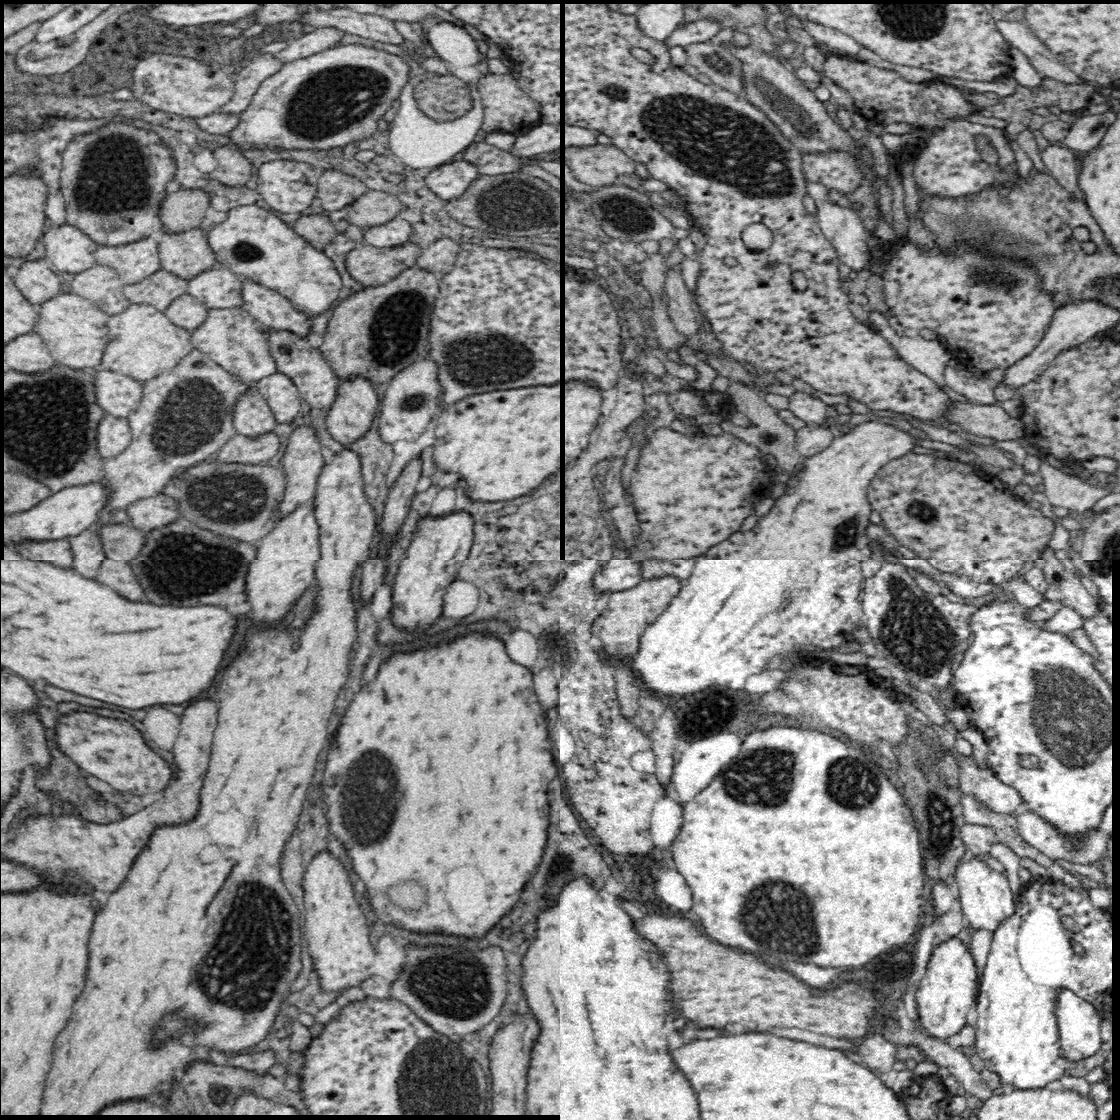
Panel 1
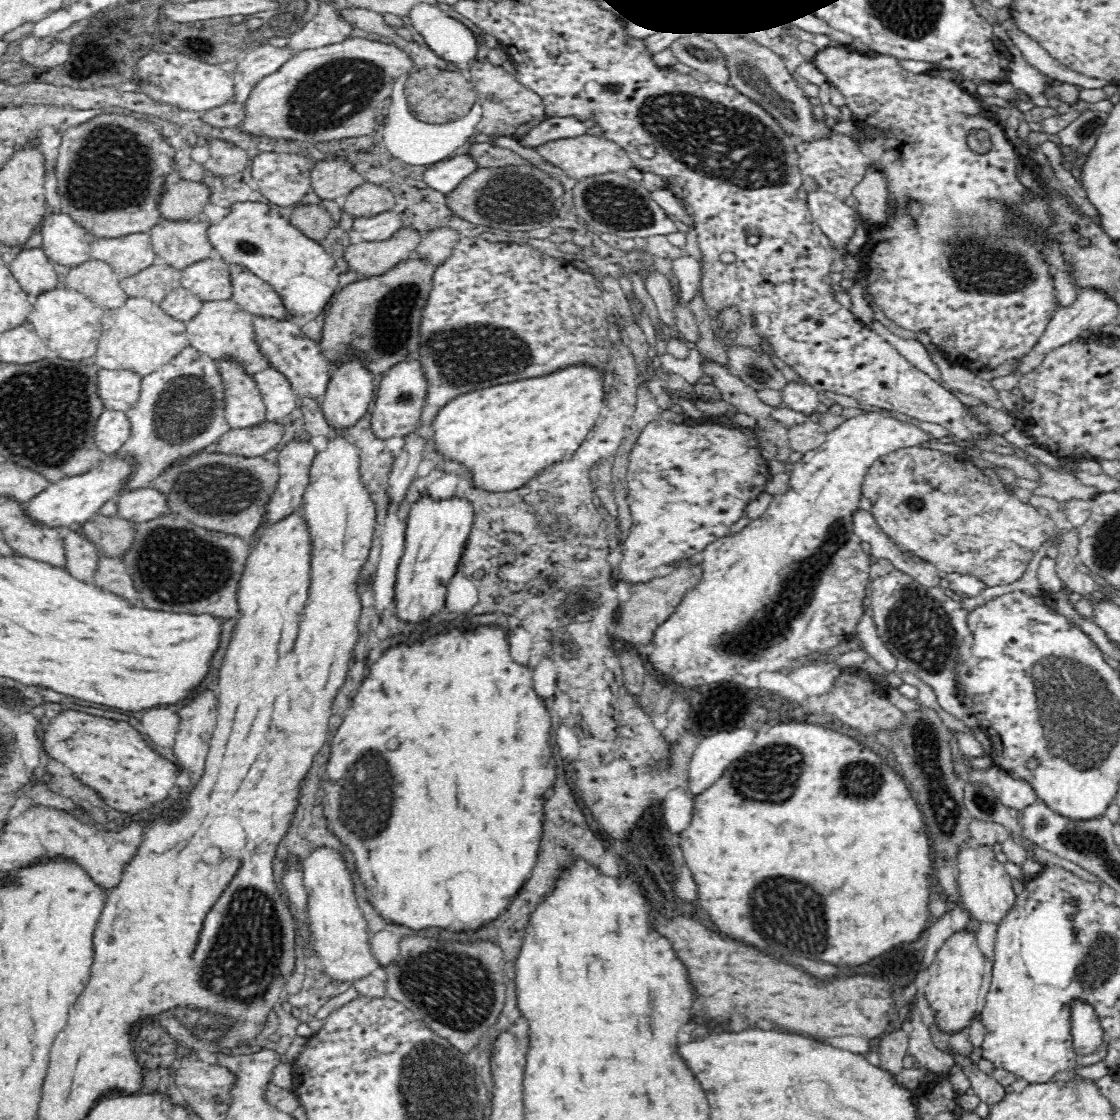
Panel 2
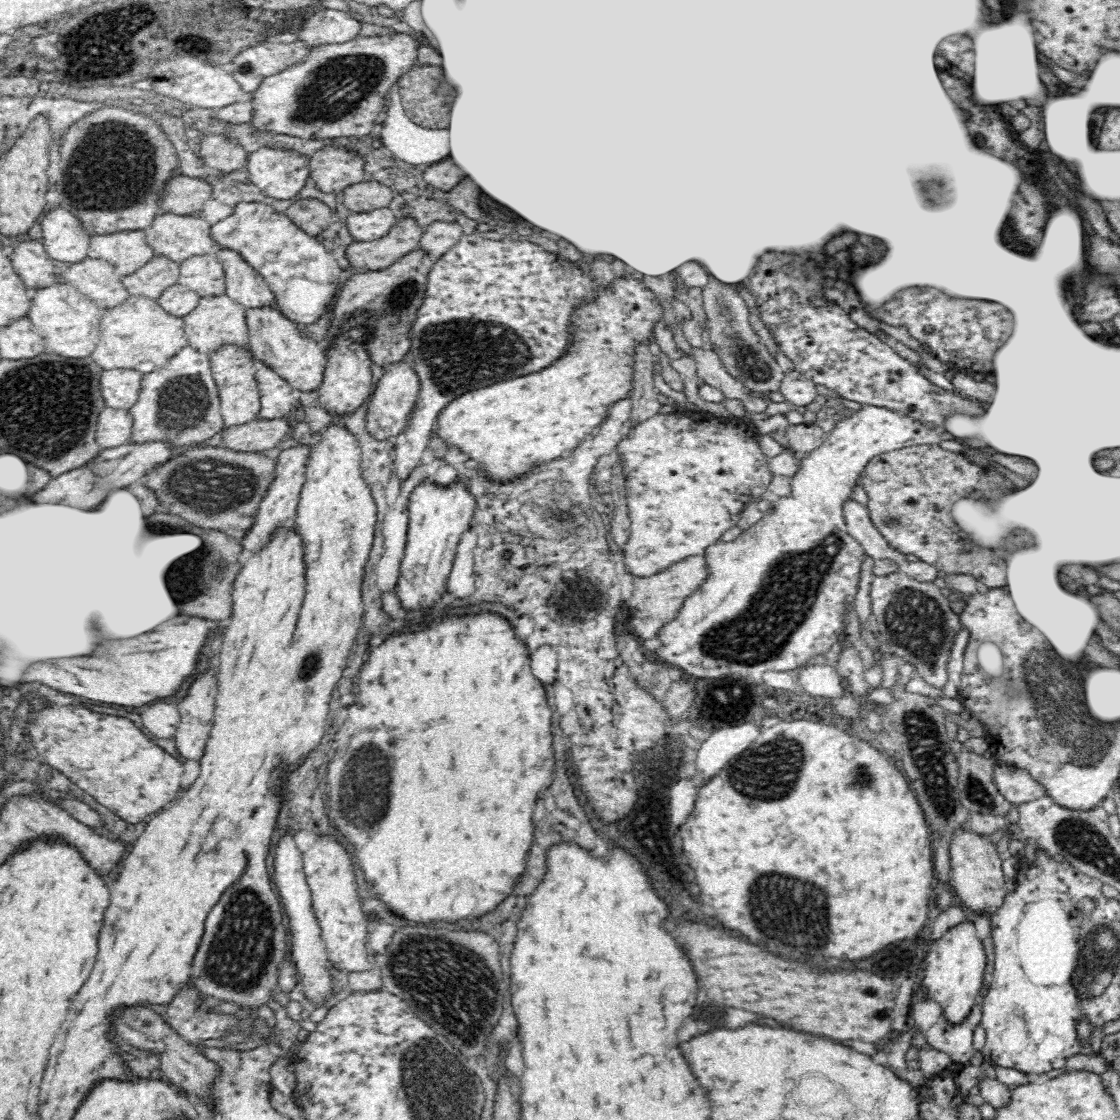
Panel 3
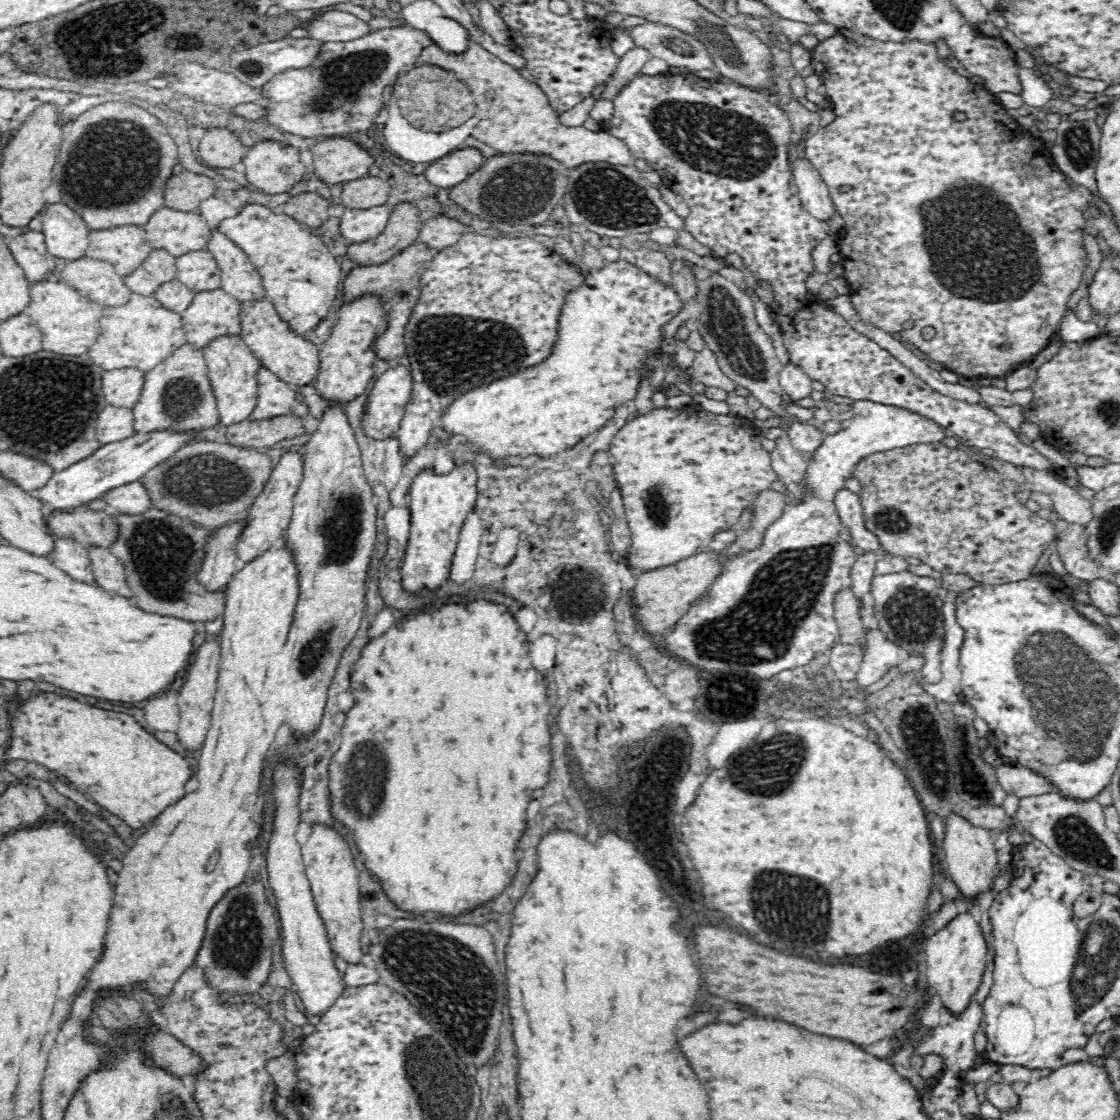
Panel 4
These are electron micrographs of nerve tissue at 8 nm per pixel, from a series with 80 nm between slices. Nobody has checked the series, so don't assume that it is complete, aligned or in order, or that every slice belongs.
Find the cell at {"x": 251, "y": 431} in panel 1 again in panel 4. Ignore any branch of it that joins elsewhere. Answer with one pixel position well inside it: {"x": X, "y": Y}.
{"x": 232, "y": 368}

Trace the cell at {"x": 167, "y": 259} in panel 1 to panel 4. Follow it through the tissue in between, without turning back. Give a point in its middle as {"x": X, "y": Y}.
{"x": 180, "y": 233}

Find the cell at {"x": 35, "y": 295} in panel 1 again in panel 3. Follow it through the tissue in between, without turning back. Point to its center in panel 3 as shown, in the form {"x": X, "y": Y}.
{"x": 35, "y": 266}

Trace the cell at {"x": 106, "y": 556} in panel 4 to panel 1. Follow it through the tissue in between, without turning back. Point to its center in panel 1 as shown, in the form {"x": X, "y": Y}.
{"x": 116, "y": 572}

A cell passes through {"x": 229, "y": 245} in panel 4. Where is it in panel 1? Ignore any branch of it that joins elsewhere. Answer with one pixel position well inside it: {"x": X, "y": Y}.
{"x": 271, "y": 310}

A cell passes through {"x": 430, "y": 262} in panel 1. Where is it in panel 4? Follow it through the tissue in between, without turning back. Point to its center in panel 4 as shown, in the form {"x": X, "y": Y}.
{"x": 439, "y": 232}

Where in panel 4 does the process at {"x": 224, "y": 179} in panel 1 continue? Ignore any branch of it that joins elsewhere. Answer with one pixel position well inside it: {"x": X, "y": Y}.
{"x": 219, "y": 147}

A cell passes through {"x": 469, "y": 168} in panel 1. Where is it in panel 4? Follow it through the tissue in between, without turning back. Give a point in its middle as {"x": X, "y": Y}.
{"x": 448, "y": 172}

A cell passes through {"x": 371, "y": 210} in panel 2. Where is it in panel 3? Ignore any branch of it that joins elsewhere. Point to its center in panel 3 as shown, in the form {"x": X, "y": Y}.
{"x": 365, "y": 197}

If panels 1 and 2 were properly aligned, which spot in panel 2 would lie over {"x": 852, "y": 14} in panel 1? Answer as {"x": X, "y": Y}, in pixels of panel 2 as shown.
{"x": 847, "y": 10}

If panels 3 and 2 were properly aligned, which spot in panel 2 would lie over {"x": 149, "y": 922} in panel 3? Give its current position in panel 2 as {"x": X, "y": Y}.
{"x": 149, "y": 922}

